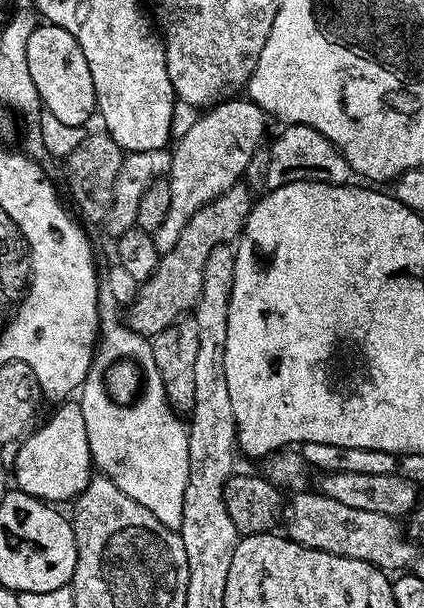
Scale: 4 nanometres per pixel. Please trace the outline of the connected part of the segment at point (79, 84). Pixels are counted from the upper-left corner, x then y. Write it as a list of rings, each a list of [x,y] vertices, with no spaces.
[[[39,25],[27,42],[27,66],[35,83],[44,110],[59,117],[65,127],[80,129],[97,110],[95,81],[91,81],[91,69],[87,69],[87,57],[79,49],[79,41],[67,33],[67,29],[52,25]]]

